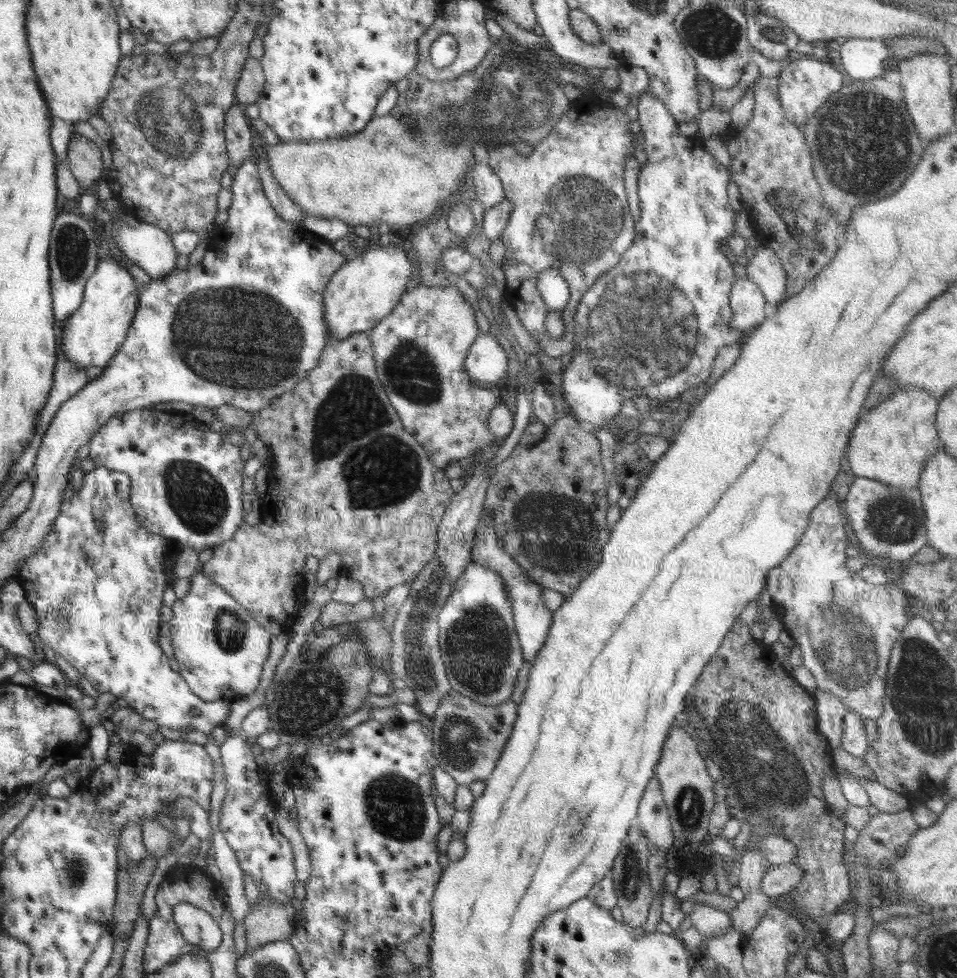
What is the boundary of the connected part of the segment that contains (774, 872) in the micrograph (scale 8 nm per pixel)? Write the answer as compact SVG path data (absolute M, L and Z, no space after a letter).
M794 864L771 865L760 881L761 891L769 898L786 895L794 890L794 886L802 880L802 876L804 871Z

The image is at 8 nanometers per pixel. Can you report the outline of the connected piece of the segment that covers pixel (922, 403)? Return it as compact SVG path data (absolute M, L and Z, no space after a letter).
M906 387L860 416L846 449L852 472L898 489L918 488L925 463L941 446L936 431L939 401L924 389Z

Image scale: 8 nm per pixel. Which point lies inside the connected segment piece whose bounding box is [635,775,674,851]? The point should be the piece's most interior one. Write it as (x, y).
(652, 818)

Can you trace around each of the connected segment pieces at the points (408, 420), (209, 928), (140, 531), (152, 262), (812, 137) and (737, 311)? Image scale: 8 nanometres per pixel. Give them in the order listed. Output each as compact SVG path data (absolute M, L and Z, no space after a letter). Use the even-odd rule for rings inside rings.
M419 284L407 290L395 309L368 333L378 381L403 428L427 452L434 466L445 469L450 463L474 456L480 448L488 448L499 442L488 430L488 416L498 400L486 386L476 386L464 370L464 360L480 330L471 304L456 287Z
M180 902L174 906L173 919L190 946L196 944L208 953L220 946L223 932L206 910L188 902Z
M96 467L92 472L85 473L83 476L84 484L80 491L76 493L70 500L65 501L61 507L59 517L56 518L52 525L52 530L47 534L47 537L42 541L42 544L37 548L37 551L30 555L19 567L19 572L16 578L20 581L24 598L30 603L30 606L35 610L36 618L38 619L38 632L36 634L47 643L54 652L58 652L62 658L65 658L74 668L83 674L90 684L99 693L110 692L119 700L126 703L126 706L132 707L136 712L140 713L144 718L155 722L157 726L166 726L173 729L182 730L182 726L194 726L194 730L200 730L204 734L211 737L211 733L216 726L222 726L228 720L231 713L231 704L228 701L218 699L212 702L202 700L191 691L191 688L186 684L180 673L174 671L168 664L168 657L158 645L160 634L160 608L162 608L162 595L167 586L174 583L171 576L172 562L177 554L182 549L175 542L161 534L148 532L143 526L142 521L136 515L134 505L131 498L132 481L128 478L128 473L118 472L116 470L107 469L106 467ZM96 521L102 521L105 528L98 528Z
M126 215L123 221L112 221L111 236L125 258L130 258L134 264L143 268L152 279L167 277L176 270L178 254L172 244L171 235L160 227Z
M880 77L844 85L830 95L802 131L812 155L812 172L819 182L823 204L844 226L856 206L896 192L916 169L926 147L909 117L901 86Z
M746 276L738 278L732 285L729 305L733 312L731 325L746 334L757 327L770 313L763 292Z

